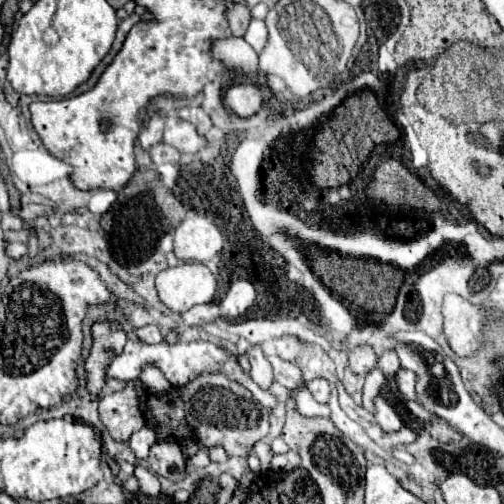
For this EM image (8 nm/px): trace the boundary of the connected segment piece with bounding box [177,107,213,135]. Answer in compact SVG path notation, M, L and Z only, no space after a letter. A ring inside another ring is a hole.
M181 107L181 109L177 109L177 115L181 119L191 121L199 129L199 133L203 133L203 135L213 127L213 123L211 123L209 115L203 111L203 107Z

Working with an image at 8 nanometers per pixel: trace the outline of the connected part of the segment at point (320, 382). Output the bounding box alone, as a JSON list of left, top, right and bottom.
[307,379,331,403]

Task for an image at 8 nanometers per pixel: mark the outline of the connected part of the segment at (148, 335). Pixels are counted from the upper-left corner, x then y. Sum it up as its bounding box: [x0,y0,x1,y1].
[135,325,163,344]

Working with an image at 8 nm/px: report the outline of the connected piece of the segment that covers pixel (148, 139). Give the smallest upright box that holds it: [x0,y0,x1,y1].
[139,111,165,149]

